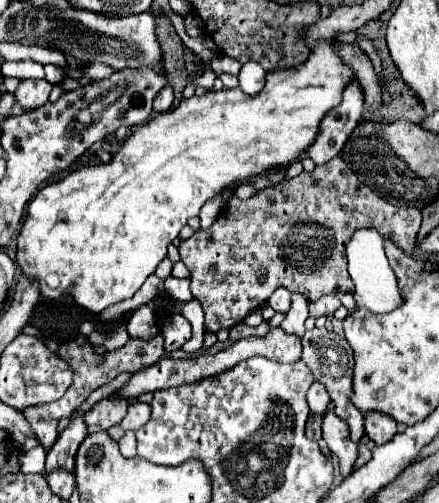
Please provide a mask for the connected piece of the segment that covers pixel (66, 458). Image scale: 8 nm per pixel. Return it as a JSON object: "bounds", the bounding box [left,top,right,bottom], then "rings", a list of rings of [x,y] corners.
{"bounds":[47,412,87,472],"rings":[[[75,412],[71,416],[71,422],[67,424],[67,428],[59,434],[55,446],[47,452],[47,470],[65,468],[65,470],[71,472],[77,446],[81,444],[81,438],[85,438],[85,434],[87,434],[85,414]]]}

